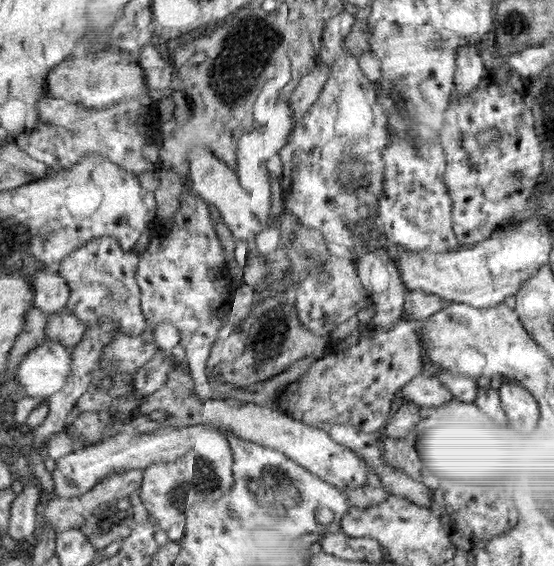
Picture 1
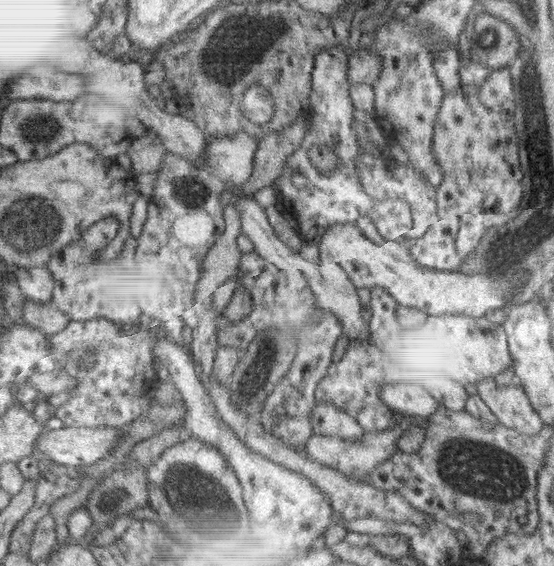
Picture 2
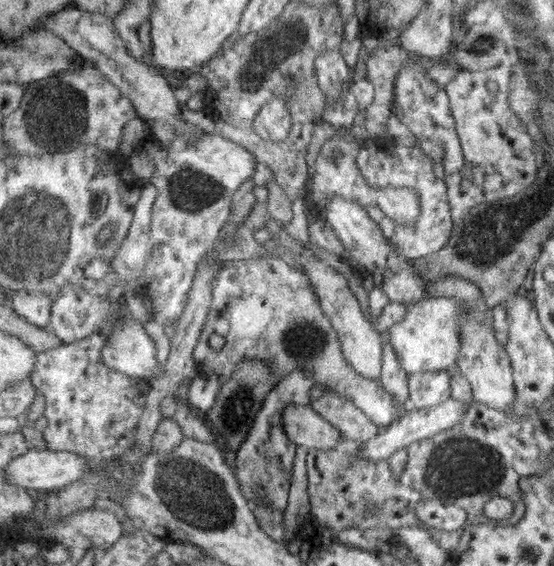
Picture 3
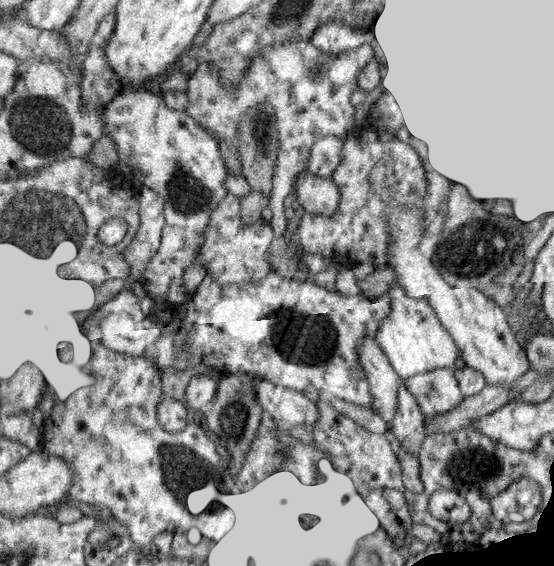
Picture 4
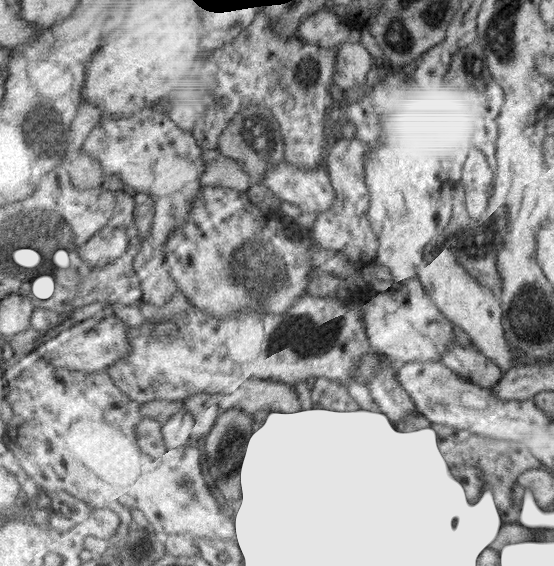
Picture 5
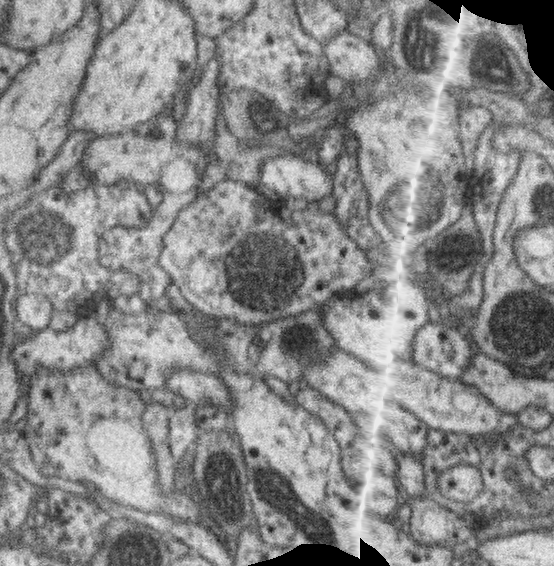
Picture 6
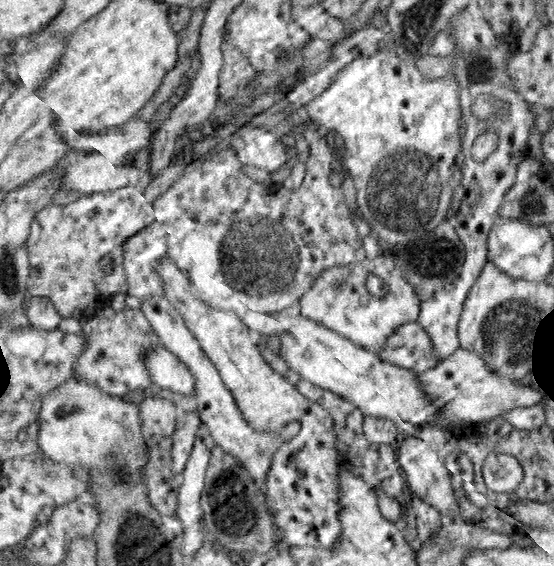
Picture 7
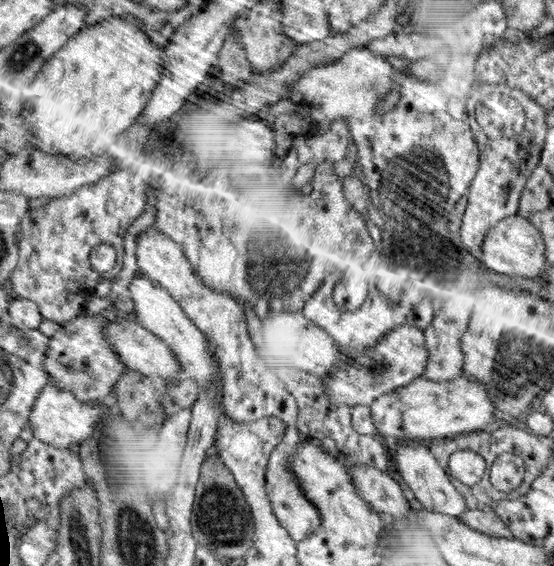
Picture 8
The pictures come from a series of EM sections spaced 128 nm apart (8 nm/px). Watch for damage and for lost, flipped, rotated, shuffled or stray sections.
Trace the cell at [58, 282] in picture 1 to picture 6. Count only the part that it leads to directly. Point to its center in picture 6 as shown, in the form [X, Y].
[36, 310]

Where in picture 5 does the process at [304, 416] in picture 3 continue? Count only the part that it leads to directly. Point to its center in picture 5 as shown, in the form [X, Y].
[258, 396]

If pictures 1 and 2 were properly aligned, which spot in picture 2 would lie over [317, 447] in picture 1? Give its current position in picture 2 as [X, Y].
[328, 451]

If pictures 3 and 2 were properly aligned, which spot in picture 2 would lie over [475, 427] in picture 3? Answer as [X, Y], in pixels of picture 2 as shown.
[491, 434]

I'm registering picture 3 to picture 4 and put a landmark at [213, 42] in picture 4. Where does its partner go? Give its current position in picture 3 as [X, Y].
[230, 60]

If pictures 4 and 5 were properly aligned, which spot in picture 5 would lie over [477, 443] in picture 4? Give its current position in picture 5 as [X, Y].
[484, 437]

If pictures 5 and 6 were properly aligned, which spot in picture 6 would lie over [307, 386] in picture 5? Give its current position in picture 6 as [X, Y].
[297, 400]

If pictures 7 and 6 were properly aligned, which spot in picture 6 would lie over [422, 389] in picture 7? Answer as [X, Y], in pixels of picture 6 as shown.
[432, 391]

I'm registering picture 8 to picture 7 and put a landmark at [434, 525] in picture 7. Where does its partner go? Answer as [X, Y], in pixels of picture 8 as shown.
[423, 513]

